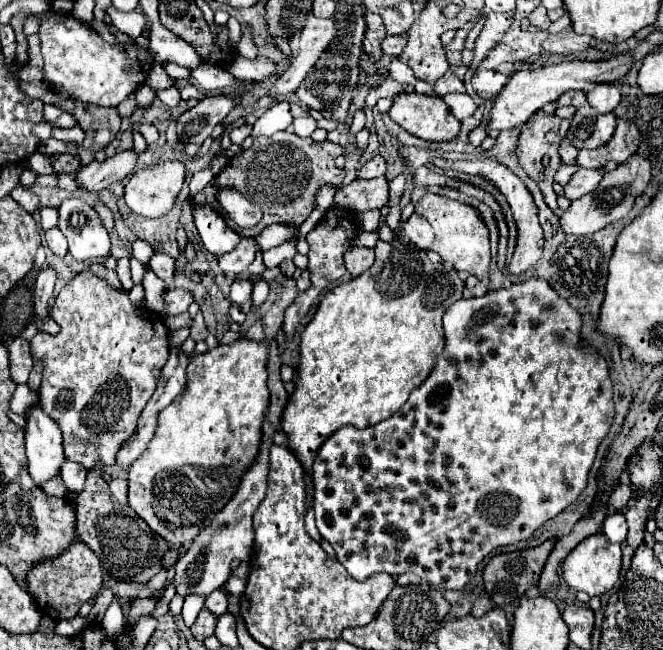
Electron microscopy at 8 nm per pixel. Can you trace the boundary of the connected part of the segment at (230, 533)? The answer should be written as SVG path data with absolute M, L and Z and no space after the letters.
M264 438L260 446L260 456L252 464L252 470L248 470L240 482L240 490L234 494L234 498L220 510L212 524L206 526L198 538L192 542L188 552L178 560L176 566L176 592L182 596L188 594L200 594L208 596L212 590L220 588L232 574L230 562L234 558L248 560L252 558L252 542L254 542L254 530L252 530L252 514L262 502L266 494L266 476L268 476L268 450L272 446L272 440Z

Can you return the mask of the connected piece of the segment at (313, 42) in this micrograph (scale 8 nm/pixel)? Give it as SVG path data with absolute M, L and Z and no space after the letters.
M308 14L306 26L300 34L298 50L292 58L290 68L278 78L274 88L270 88L270 94L276 98L282 98L286 94L292 94L308 76L308 72L314 68L314 64L320 60L324 50L332 44L332 38L336 38L336 18L316 18Z

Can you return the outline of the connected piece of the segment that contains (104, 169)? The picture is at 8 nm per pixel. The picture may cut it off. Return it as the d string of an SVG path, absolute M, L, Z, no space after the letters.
M134 148L122 150L104 162L90 162L88 166L82 166L82 170L76 174L76 182L80 188L100 192L112 182L120 182L126 176L130 176L136 168L136 162L138 152Z

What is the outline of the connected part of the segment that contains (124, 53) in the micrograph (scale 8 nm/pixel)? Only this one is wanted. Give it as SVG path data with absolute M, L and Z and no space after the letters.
M54 14L52 18L44 18L38 36L42 40L46 80L60 94L80 102L106 108L118 106L146 80L152 66L152 56L148 50L138 46L110 46L96 30L80 24L70 14Z

